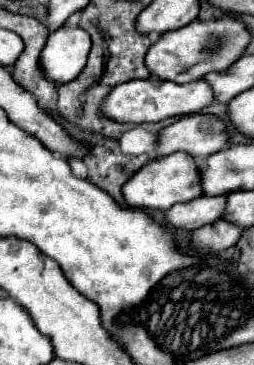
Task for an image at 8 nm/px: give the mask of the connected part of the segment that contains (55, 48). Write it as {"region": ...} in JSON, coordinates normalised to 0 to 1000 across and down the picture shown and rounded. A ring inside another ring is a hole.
{"region":[[[244,68],[228,85],[197,90],[157,151],[157,184],[181,216],[244,233],[307,211],[339,178],[346,140],[354,96],[315,74]]]}

